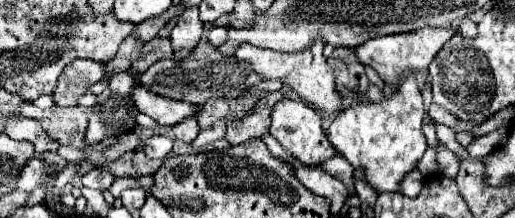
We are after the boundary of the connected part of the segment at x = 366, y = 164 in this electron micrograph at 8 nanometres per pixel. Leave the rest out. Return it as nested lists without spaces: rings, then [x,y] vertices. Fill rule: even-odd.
[[[410,75],[406,77],[406,81],[400,83],[398,91],[394,91],[392,97],[380,103],[362,103],[358,107],[340,111],[332,121],[332,125],[328,127],[328,141],[336,149],[336,153],[342,155],[354,169],[364,169],[366,183],[370,183],[370,187],[376,193],[400,191],[400,183],[404,175],[416,169],[428,145],[438,149],[440,173],[450,179],[456,179],[458,159],[450,151],[438,145],[434,123],[426,123],[422,127],[422,117],[424,117],[422,95],[414,75]],[[426,139],[428,139],[428,145],[426,145]]]

